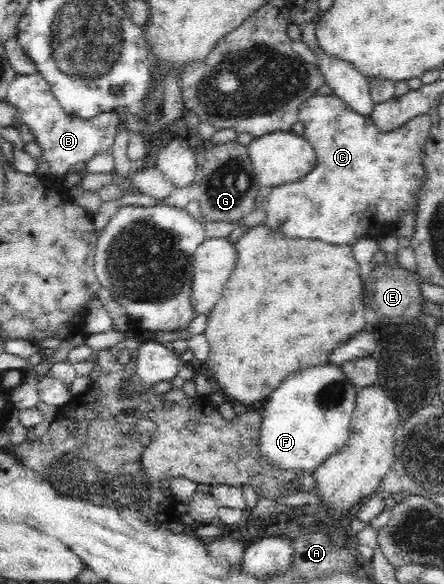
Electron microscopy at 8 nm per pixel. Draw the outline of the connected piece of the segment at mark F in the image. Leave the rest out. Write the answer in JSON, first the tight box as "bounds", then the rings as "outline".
{"bounds":[258,365,356,470],"outline":[[[322,365],[305,368],[281,382],[281,386],[265,398],[261,404],[261,428],[259,429],[258,447],[265,460],[281,470],[315,470],[329,456],[337,452],[351,436],[352,412],[356,405],[354,384],[343,374],[337,365]]]}

